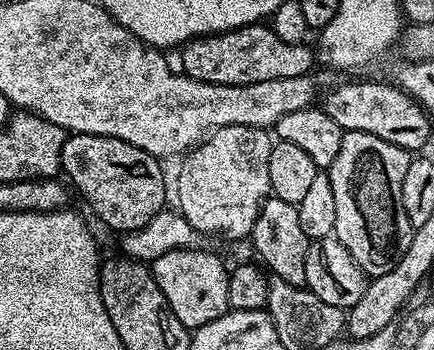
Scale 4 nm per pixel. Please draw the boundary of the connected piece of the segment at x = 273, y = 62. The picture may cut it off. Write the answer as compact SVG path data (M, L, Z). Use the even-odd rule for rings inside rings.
M263 22L251 23L248 27L239 27L221 35L203 35L201 39L192 39L184 44L180 51L182 72L194 81L204 81L214 85L250 85L258 81L274 81L278 77L298 77L307 75L314 67L314 51L304 43L286 43L279 39L271 26Z

